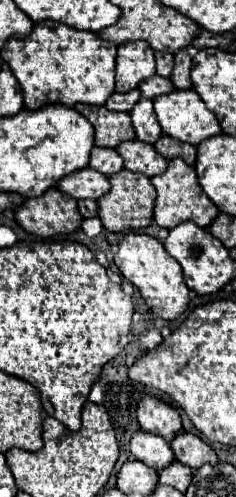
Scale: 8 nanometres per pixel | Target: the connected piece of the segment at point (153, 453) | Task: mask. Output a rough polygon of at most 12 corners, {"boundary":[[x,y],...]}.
{"boundary":[[132,435],[130,453],[156,471],[174,463],[164,439]]}

